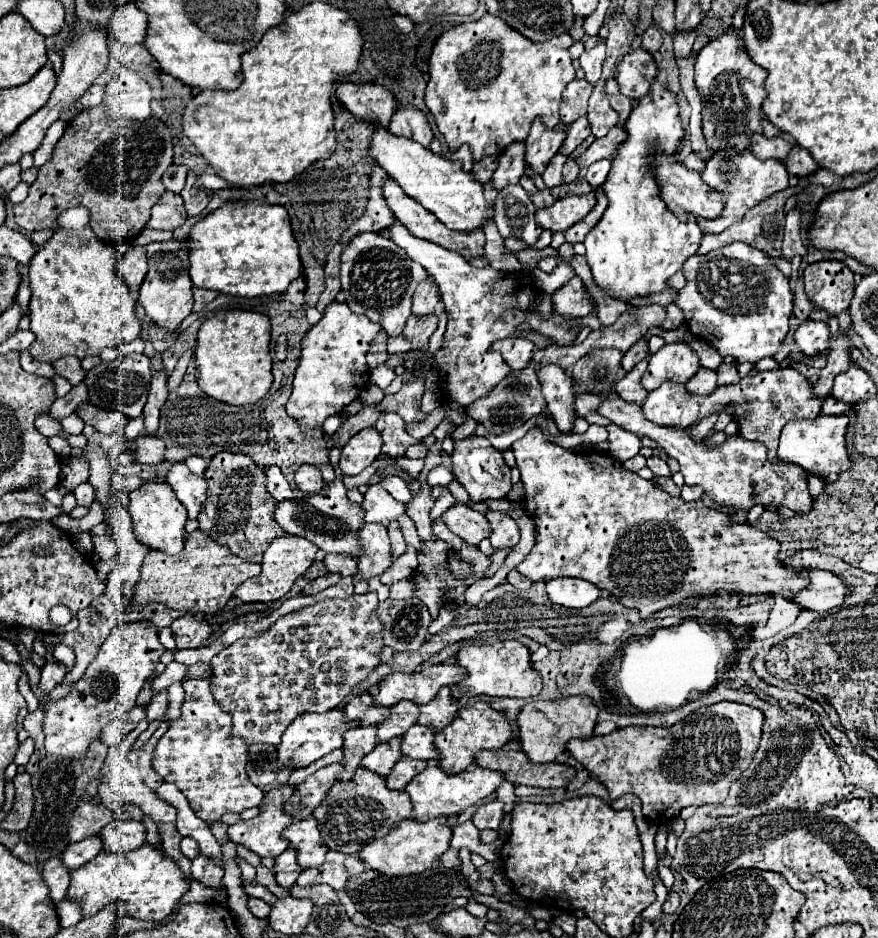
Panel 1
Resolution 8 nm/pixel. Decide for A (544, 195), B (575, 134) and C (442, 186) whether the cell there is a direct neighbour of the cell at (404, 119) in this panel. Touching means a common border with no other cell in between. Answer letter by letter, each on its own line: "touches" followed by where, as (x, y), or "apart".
A: apart
B: apart
C: touches (407, 137)

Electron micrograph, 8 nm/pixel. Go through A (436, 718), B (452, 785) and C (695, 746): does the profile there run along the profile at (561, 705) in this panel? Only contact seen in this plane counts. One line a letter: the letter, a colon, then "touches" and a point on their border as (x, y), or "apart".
A: apart
B: apart
C: touches (576, 738)

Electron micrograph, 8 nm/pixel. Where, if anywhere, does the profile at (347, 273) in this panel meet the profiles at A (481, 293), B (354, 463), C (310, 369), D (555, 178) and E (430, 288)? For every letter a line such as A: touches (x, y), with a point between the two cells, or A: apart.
A: touches (411, 258)
B: apart
C: touches (363, 314)
D: apart
E: touches (414, 291)

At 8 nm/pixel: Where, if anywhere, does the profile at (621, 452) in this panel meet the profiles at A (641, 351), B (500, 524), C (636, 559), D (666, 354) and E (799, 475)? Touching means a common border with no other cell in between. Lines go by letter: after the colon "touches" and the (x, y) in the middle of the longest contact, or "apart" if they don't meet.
A: apart
B: apart
C: touches (615, 457)
D: apart
E: touches (624, 429)

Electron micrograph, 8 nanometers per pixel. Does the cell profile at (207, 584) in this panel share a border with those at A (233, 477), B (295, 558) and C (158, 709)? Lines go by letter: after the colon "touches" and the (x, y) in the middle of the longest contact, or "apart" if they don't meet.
A: touches (227, 548)
B: touches (249, 578)
C: apart

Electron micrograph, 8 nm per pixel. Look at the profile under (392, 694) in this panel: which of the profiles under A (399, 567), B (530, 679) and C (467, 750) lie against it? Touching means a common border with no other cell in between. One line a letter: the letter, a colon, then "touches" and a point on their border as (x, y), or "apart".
A: apart
B: touches (464, 670)
C: apart

